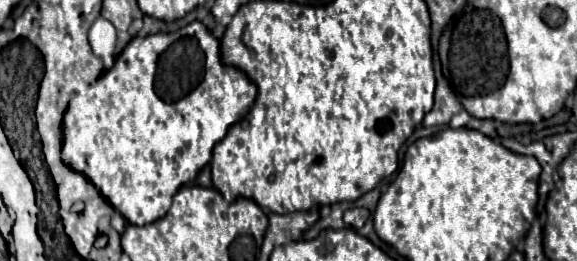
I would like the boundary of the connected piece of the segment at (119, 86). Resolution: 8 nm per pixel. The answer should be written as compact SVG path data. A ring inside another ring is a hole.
M192 21L186 27L174 31L174 33L154 33L154 35L146 35L146 37L134 37L124 51L116 57L114 67L104 71L94 83L90 83L86 87L86 91L76 93L74 99L70 101L64 117L62 117L62 161L64 165L68 165L72 171L84 175L94 187L96 191L116 209L120 211L132 225L146 225L146 223L154 223L160 217L164 217L170 209L172 197L174 193L188 181L196 179L196 175L200 173L200 169L212 159L212 149L216 143L220 143L224 139L224 135L228 133L230 125L238 123L254 105L258 95L258 87L254 85L254 81L240 71L238 67L226 65L222 63L222 51L220 51L220 41L208 31L208 27L202 21Z

